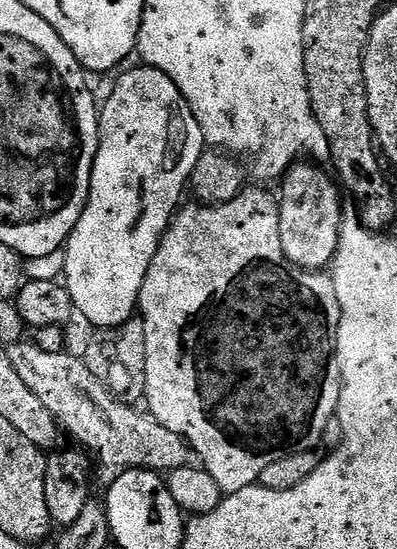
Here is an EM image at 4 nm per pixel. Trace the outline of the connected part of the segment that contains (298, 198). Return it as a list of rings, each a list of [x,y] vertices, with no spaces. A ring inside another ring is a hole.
[[[294,162],[285,172],[279,191],[281,209],[281,240],[285,258],[296,267],[325,269],[332,264],[337,251],[337,241],[343,231],[341,227],[341,195],[334,176],[316,167],[313,163]],[[333,179],[334,183],[333,184]],[[337,187],[338,191],[337,192]]]

